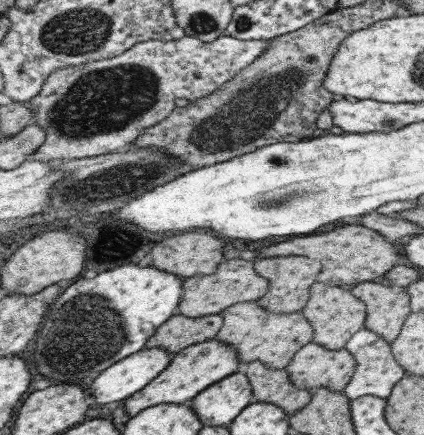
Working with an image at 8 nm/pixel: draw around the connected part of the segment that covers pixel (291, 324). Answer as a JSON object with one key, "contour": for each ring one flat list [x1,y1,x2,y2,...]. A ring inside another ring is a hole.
{"contour":[[257,300,239,302,225,308,221,313,222,325,214,338,230,344,238,353,238,362,242,367,258,360,263,366,281,370,288,365,290,358,303,346,311,342,312,328,301,312,275,314,263,311]]}

